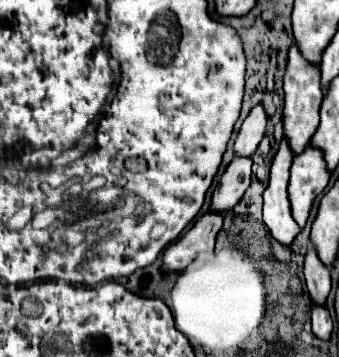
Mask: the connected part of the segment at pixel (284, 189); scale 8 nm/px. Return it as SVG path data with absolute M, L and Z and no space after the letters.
M284 138L272 162L268 188L264 190L264 224L268 226L270 234L286 246L292 244L292 240L300 232L300 226L292 218L292 208L288 198L292 158L294 158L294 152L288 144L288 138Z

